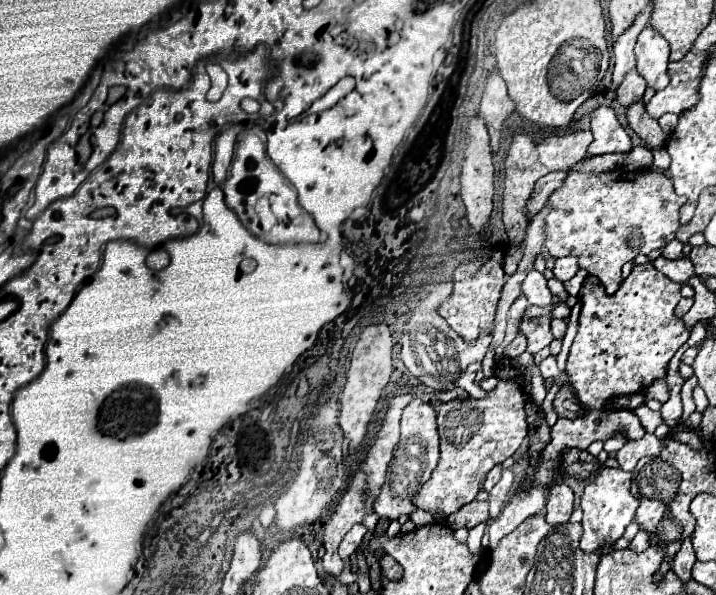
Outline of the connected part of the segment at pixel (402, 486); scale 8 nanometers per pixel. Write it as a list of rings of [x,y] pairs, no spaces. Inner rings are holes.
[[[414,398],[402,414],[402,436],[394,448],[394,458],[390,460],[386,484],[382,486],[380,496],[374,500],[374,512],[378,516],[386,516],[388,520],[396,520],[400,514],[410,516],[416,506],[412,504],[412,496],[418,492],[420,484],[426,482],[432,470],[438,464],[438,430],[436,430],[436,410],[430,402]]]

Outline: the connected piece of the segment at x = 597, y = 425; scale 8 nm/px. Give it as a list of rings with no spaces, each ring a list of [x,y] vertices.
[[[652,262],[634,266],[632,274],[620,284],[614,296],[606,296],[598,278],[586,276],[578,294],[582,302],[580,326],[566,360],[568,382],[584,412],[576,420],[558,420],[554,424],[552,440],[544,448],[530,484],[552,484],[552,476],[558,476],[560,454],[568,448],[586,450],[594,440],[608,440],[616,430],[626,432],[630,440],[638,440],[646,434],[632,412],[606,412],[604,404],[614,396],[644,392],[654,380],[666,376],[670,358],[690,336],[684,322],[672,314],[682,298],[681,288],[682,284],[666,278]]]

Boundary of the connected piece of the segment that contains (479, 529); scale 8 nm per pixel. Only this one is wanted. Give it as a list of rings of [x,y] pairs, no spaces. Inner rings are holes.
[[[482,522],[482,524],[474,526],[474,528],[470,528],[470,534],[468,534],[468,542],[466,542],[466,544],[468,544],[468,548],[470,548],[472,554],[482,548],[482,546],[480,546],[480,540],[482,540],[484,530],[486,530],[486,522]]]

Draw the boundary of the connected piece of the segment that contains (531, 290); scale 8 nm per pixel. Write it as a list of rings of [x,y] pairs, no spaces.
[[[530,270],[528,276],[524,278],[522,294],[528,298],[530,304],[536,304],[536,306],[546,306],[552,302],[552,292],[546,286],[546,278],[536,270]]]

